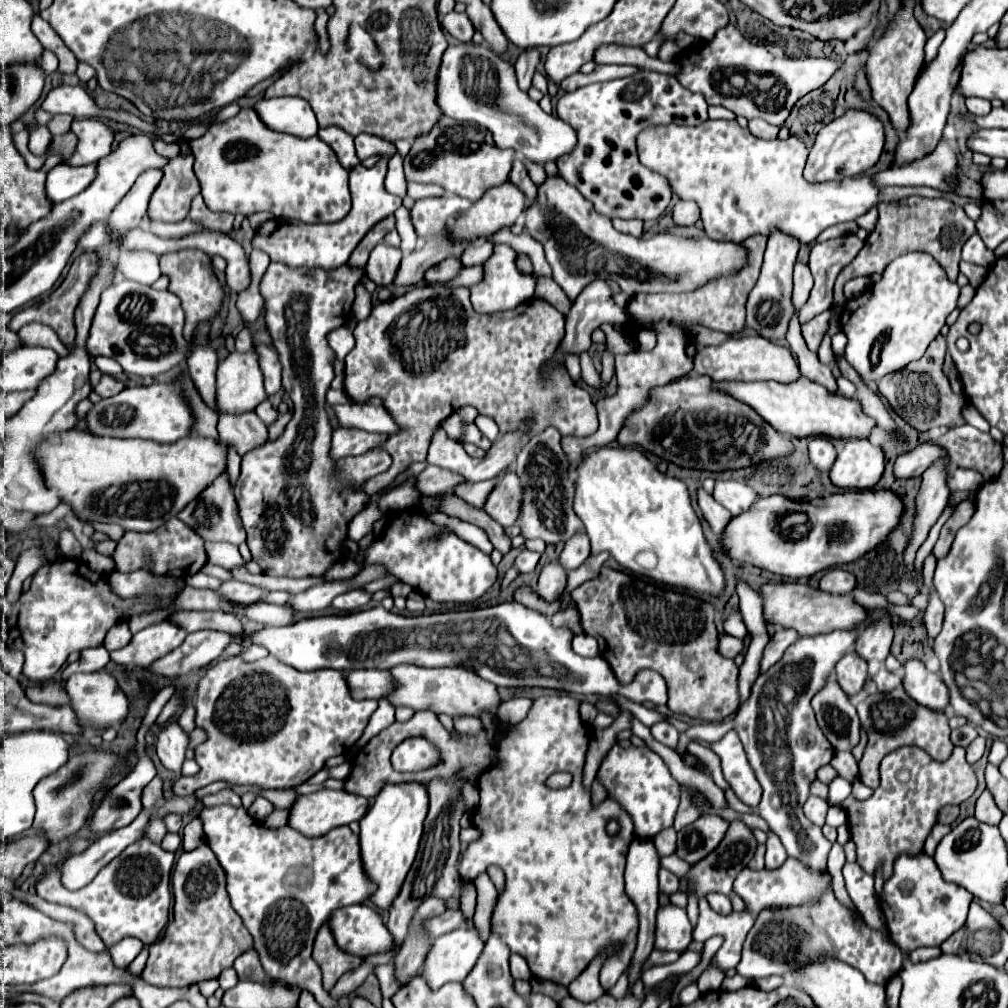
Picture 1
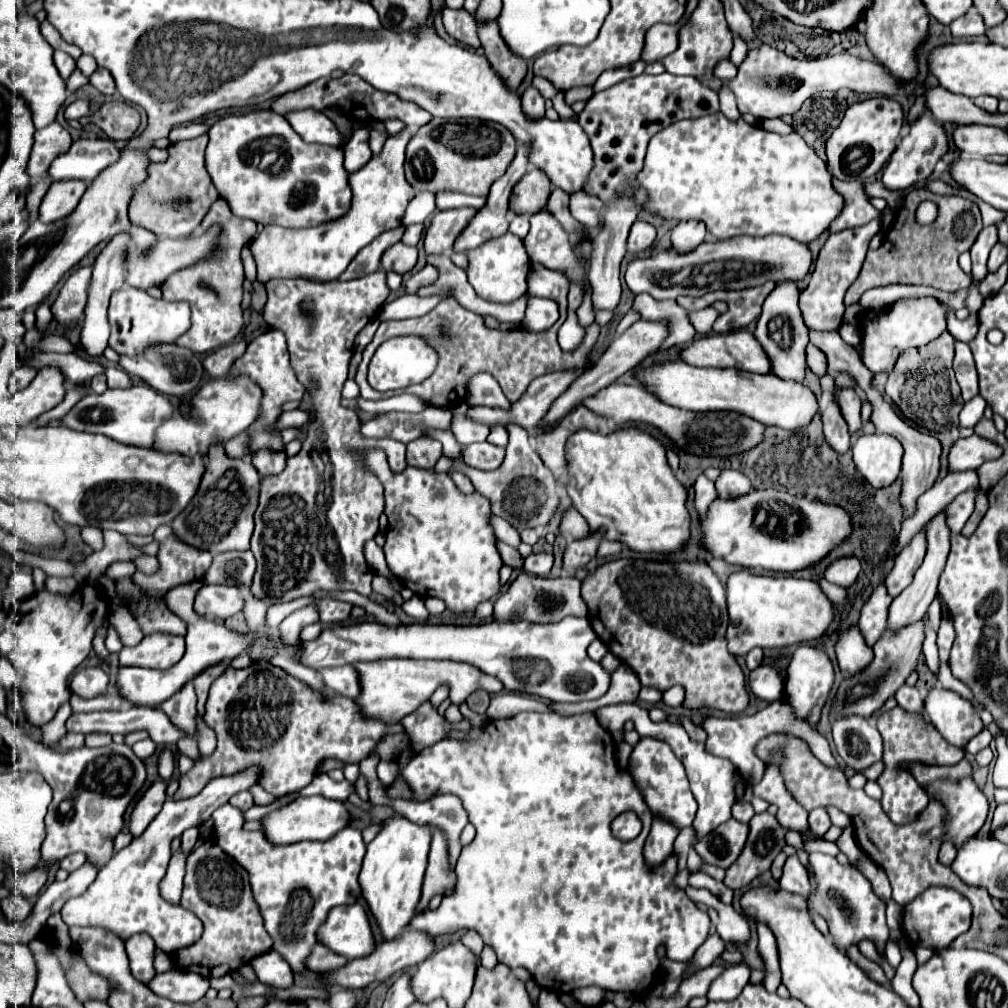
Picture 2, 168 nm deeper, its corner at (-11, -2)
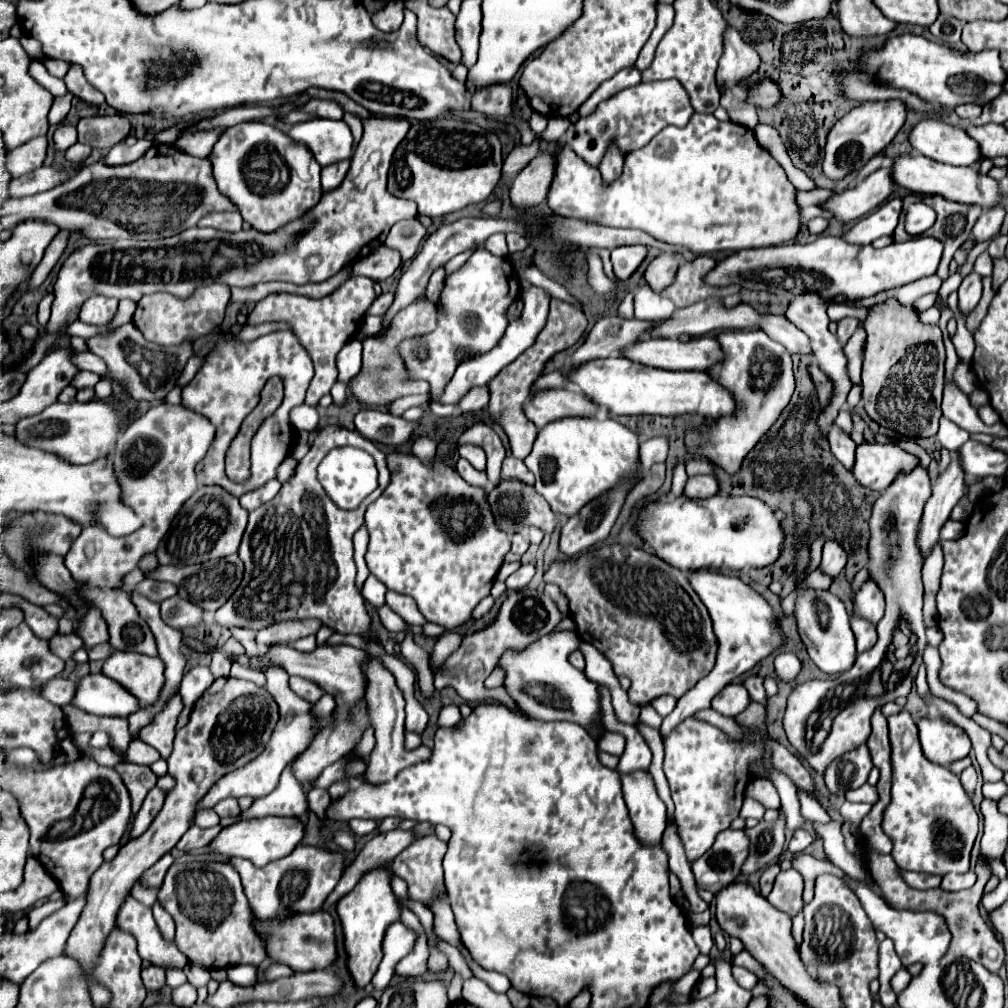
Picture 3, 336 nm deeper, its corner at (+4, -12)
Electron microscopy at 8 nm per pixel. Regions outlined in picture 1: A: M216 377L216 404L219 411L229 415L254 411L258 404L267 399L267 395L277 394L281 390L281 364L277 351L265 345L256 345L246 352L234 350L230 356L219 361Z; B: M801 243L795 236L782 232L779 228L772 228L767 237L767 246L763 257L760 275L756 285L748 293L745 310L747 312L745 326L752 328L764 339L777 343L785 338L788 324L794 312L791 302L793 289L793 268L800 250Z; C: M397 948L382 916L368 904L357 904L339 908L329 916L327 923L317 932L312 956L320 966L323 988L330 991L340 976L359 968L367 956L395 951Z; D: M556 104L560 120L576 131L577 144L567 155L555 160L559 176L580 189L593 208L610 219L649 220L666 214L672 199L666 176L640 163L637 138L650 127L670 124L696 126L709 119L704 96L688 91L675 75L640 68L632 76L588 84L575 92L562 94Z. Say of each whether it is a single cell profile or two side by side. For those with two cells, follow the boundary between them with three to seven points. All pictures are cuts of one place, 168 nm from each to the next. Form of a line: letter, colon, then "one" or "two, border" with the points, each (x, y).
A: two, border (255, 348), (258, 353), (260, 370), (263, 373), (263, 385), (266, 395)
B: one
C: two, border (328, 922), (335, 942), (345, 951), (364, 959)
D: one

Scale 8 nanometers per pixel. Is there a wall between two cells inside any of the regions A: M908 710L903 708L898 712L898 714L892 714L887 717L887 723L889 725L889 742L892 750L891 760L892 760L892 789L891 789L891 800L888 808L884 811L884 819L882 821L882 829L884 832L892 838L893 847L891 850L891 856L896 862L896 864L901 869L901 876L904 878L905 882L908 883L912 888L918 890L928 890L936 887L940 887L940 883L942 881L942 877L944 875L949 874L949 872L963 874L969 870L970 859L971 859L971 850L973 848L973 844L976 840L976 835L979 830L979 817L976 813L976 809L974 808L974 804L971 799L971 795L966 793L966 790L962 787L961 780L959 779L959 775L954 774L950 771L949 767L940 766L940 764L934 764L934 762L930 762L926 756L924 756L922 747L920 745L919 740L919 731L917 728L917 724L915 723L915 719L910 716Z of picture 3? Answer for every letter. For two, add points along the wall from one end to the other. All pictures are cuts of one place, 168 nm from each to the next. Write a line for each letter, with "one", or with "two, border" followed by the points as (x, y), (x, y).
A: two, border (901, 871), (926, 871), (943, 876)

